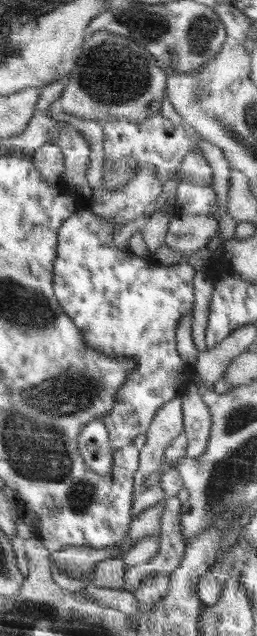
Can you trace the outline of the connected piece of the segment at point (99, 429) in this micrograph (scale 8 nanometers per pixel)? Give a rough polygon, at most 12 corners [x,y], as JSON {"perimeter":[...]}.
{"perimeter":[[103,420],[88,422],[79,439],[87,466],[110,473],[113,451]]}

